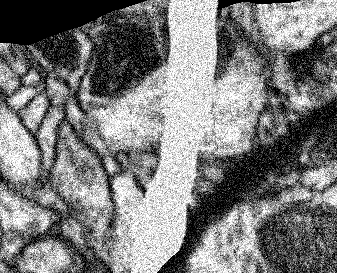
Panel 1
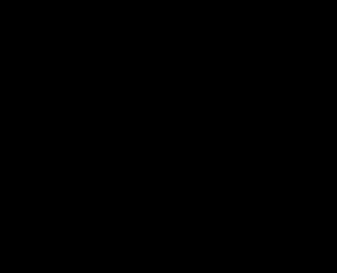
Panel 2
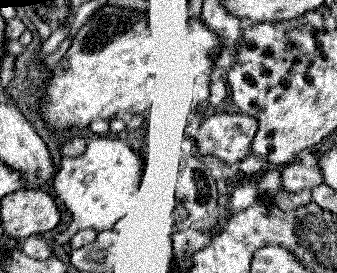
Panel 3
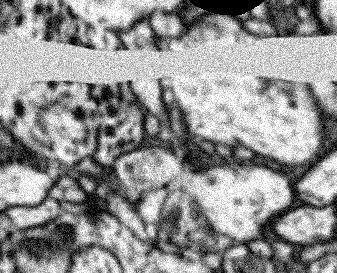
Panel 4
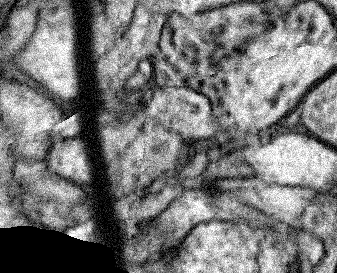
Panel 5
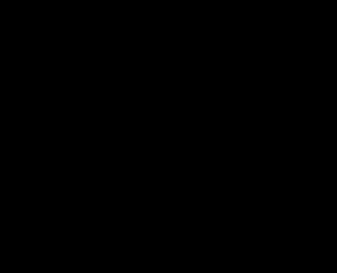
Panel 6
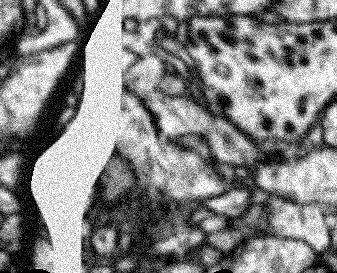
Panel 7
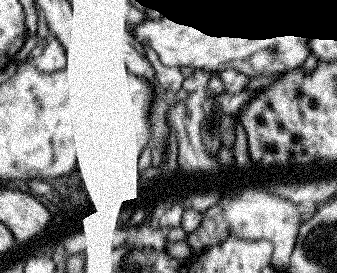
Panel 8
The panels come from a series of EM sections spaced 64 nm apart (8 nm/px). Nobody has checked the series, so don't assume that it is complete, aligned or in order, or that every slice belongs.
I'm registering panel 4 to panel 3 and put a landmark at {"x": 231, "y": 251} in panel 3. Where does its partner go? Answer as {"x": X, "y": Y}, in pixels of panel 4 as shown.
{"x": 134, "y": 255}

